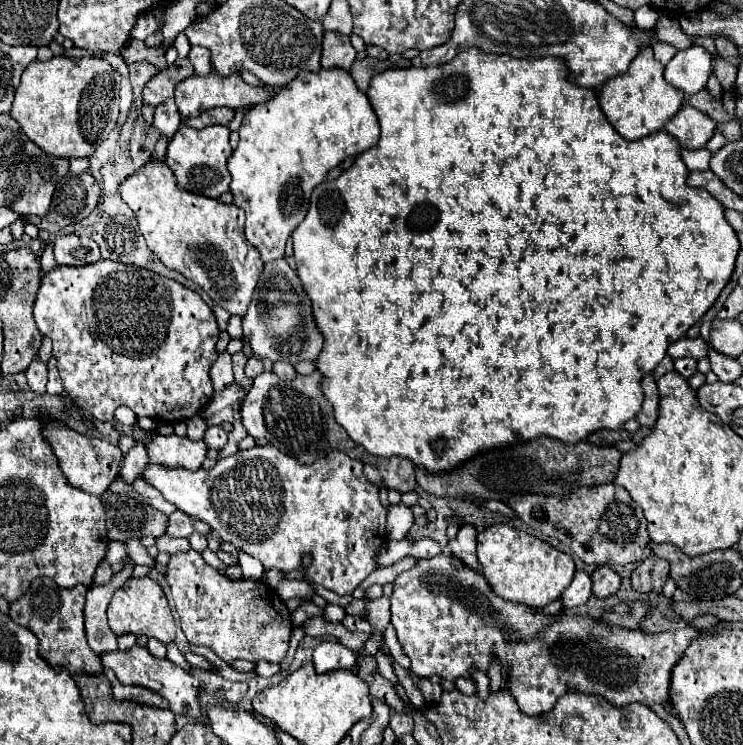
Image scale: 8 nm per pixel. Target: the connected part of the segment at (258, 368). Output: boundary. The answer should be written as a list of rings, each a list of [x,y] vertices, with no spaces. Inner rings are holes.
[[[250,356],[248,358],[248,364],[246,364],[246,376],[248,378],[256,378],[256,376],[260,376],[262,372],[264,372],[264,366],[262,366],[262,360],[260,358],[254,358],[254,356]]]

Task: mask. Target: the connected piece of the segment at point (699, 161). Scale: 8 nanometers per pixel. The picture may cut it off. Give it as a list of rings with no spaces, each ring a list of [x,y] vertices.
[[[702,148],[702,150],[682,150],[682,160],[690,170],[706,172],[710,158],[712,158],[712,152],[706,150],[706,148]]]

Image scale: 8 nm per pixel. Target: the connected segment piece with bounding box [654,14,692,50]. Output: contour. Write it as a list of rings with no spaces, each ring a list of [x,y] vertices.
[[[662,14],[660,20],[656,22],[654,30],[656,30],[656,36],[662,42],[668,42],[668,44],[672,44],[678,50],[686,50],[686,48],[692,46],[692,38],[682,32],[682,28],[680,28],[680,24],[678,24],[676,18],[670,18],[670,16]]]

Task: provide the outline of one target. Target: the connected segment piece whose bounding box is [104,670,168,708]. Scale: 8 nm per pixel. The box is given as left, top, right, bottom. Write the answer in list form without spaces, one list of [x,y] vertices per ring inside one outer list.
[[[104,670],[104,674],[112,684],[112,694],[116,696],[116,700],[134,700],[138,704],[146,704],[146,706],[154,706],[154,708],[168,708],[168,702],[164,702],[164,698],[160,694],[156,694],[154,690],[144,688],[144,686],[124,686],[124,684],[116,682],[116,678],[110,670]]]

